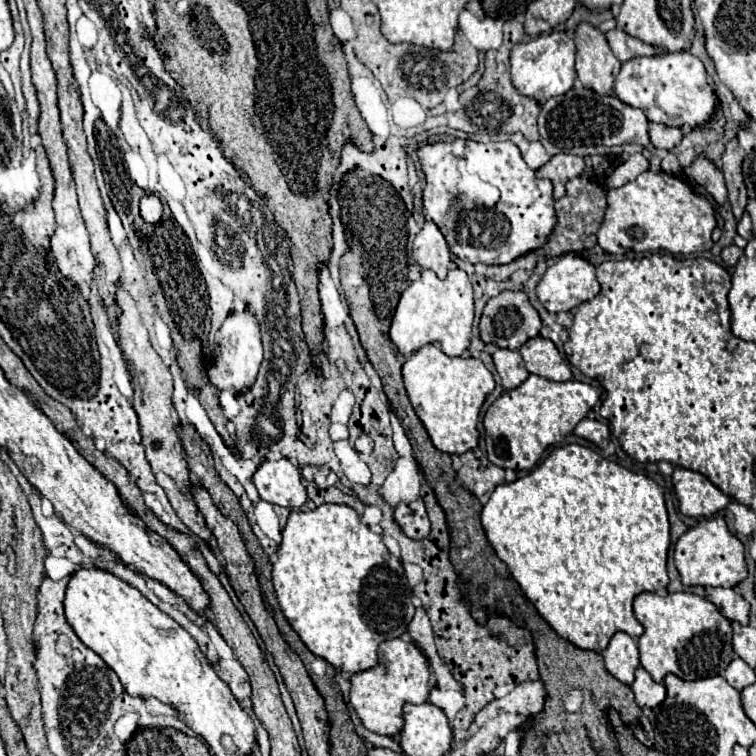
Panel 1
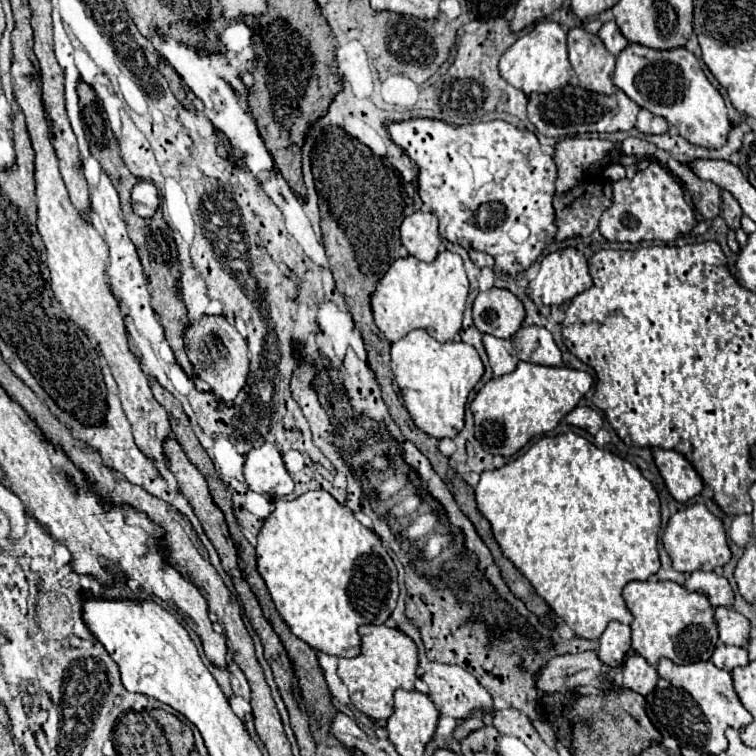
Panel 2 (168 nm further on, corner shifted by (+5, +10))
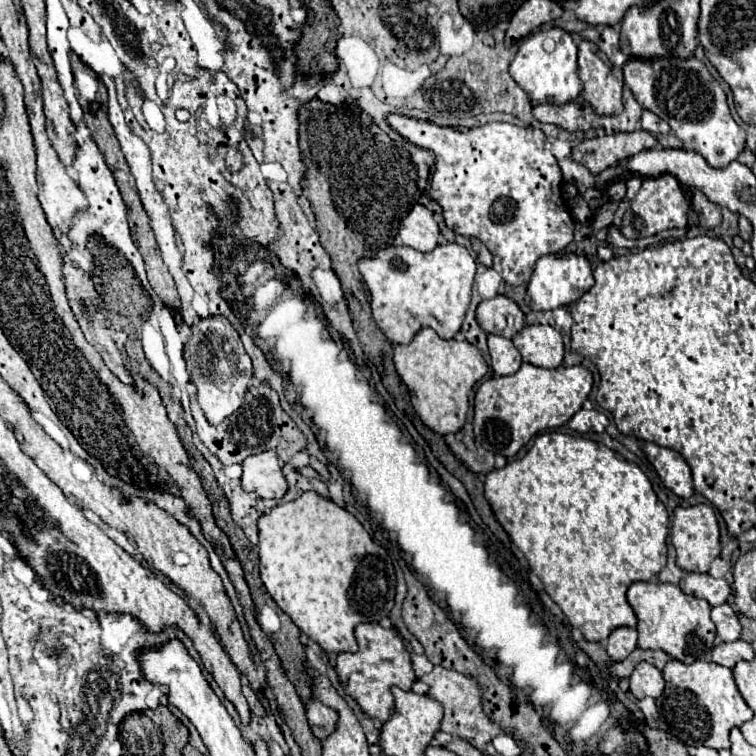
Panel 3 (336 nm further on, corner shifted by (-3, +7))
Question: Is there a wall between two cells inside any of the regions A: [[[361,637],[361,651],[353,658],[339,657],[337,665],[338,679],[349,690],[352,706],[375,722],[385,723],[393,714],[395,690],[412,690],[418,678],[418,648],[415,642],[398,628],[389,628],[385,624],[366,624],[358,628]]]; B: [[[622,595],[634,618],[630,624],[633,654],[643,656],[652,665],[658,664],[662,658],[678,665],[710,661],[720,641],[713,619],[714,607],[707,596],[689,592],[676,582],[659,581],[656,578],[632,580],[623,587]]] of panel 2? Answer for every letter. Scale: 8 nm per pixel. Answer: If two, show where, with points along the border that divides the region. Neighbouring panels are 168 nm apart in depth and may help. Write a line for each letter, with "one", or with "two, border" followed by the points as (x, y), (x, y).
A: one
B: one

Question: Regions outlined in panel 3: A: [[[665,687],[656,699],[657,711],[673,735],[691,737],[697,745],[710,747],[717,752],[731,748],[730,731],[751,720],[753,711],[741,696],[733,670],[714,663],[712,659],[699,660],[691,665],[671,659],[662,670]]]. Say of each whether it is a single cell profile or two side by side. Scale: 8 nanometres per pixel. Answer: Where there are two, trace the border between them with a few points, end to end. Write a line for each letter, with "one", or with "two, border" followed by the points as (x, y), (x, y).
A: one

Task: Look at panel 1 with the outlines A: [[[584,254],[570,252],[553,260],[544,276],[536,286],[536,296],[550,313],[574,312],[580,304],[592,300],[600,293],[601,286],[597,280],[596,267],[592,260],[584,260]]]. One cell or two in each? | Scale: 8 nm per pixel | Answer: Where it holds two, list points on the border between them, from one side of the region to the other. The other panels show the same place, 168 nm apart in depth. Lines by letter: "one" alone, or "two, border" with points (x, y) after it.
A: one

